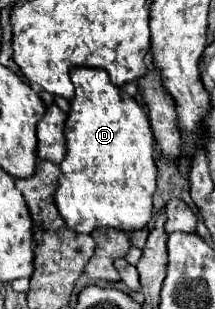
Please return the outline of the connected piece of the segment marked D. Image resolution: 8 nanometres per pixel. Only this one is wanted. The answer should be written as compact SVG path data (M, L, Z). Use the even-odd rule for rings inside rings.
M76 67L70 71L70 77L76 87L76 95L70 101L72 109L64 129L68 151L60 163L60 179L54 193L56 207L68 227L82 235L90 235L100 227L112 227L126 233L144 229L152 219L152 195L156 191L156 145L148 113L122 87L116 87L104 69Z

